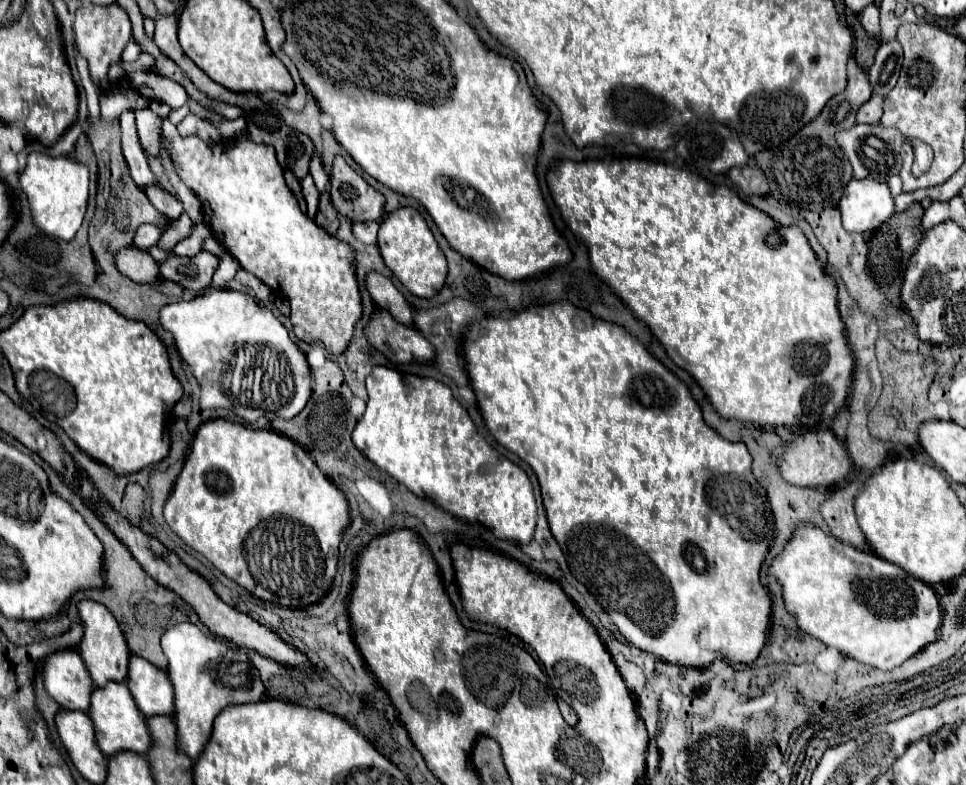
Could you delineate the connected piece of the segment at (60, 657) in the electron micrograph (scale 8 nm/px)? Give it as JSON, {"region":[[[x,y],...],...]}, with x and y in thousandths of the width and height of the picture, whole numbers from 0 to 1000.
{"region":[[[60,829],[46,839],[43,845],[48,880],[64,903],[79,903],[91,908],[91,893],[97,878],[91,852],[83,842],[79,829]]]}

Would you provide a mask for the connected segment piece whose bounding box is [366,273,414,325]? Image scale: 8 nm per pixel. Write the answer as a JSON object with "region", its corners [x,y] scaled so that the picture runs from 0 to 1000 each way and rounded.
{"region":[[[383,348],[379,353],[379,366],[381,366],[385,381],[391,386],[391,391],[404,396],[412,411],[418,411],[418,414],[429,411],[427,391],[420,386],[418,376],[408,366],[408,361],[404,355],[400,355],[393,348]]]}

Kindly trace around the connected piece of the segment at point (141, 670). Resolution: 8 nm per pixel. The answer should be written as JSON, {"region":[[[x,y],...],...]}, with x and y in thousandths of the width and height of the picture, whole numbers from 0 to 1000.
{"region":[[[137,834],[130,873],[151,913],[178,911],[178,870],[174,868],[172,855]]]}

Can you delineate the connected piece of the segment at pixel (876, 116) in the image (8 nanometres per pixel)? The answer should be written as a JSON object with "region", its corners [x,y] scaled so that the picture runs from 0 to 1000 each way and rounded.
{"region":[[[903,118],[903,124],[899,126],[899,131],[894,131],[890,139],[888,139],[888,157],[899,157],[899,159],[905,159],[909,157],[913,149],[913,124],[909,118]]]}

